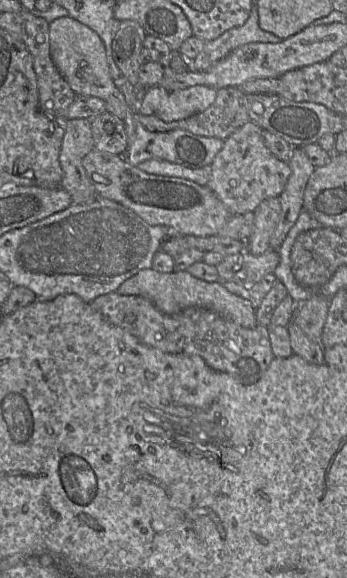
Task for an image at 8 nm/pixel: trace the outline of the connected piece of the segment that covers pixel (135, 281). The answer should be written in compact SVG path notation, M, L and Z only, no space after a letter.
M152 268L143 269L125 280L116 292L121 295L142 296L169 315L190 307L199 307L212 310L245 328L255 328L257 325L256 309L249 300L233 294L221 282L207 282L194 277L187 270L163 273Z

